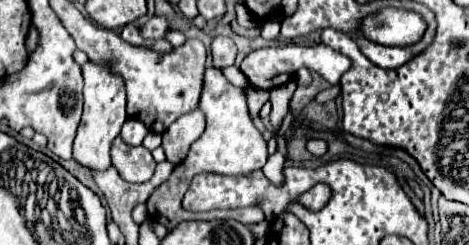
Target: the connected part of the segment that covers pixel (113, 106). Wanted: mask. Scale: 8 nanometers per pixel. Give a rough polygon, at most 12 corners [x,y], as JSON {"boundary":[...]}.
{"boundary":[[82,66],[82,122],[74,160],[108,170],[126,122],[122,78]]}

